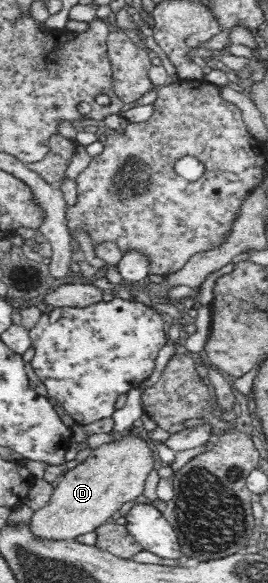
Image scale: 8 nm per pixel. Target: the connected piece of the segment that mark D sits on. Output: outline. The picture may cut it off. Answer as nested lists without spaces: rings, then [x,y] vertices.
[[[131,430],[125,435],[118,436],[116,443],[98,446],[84,461],[60,475],[50,500],[42,508],[34,511],[31,516],[30,531],[38,539],[50,540],[76,540],[77,536],[95,532],[110,516],[114,516],[114,512],[122,504],[132,502],[144,492],[146,478],[154,468],[154,453],[156,453],[155,449],[142,430]]]

